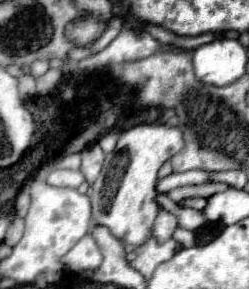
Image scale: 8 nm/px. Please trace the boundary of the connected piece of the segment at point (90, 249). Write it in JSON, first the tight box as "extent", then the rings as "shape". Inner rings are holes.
{"extent":[62,235,102,273],"shape":[[[86,235],[82,237],[70,251],[68,255],[64,255],[62,259],[74,273],[80,273],[80,271],[86,271],[86,269],[94,269],[102,263],[102,253],[96,245],[96,241]]]}

